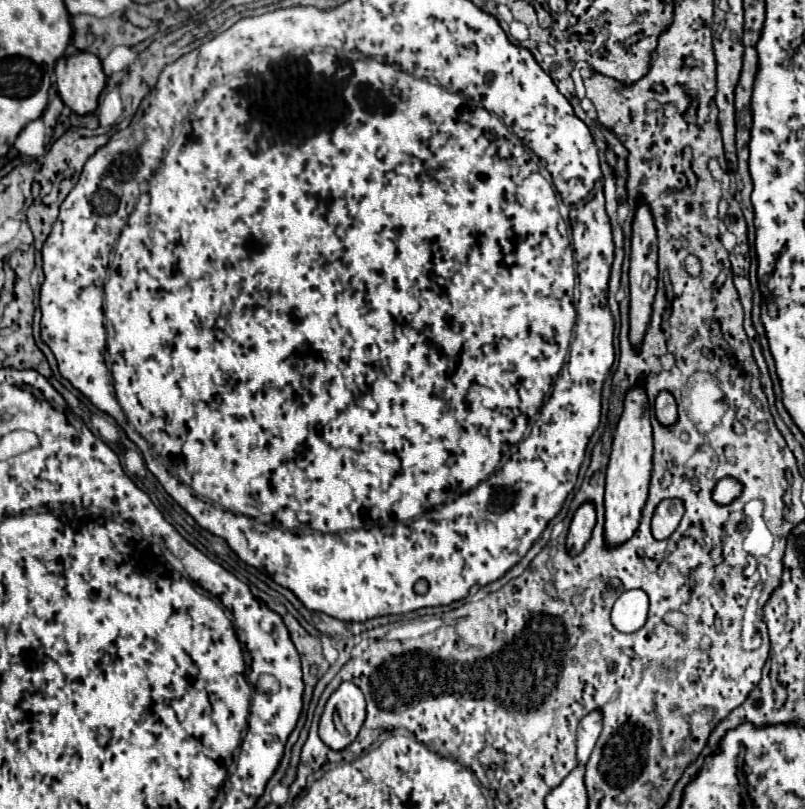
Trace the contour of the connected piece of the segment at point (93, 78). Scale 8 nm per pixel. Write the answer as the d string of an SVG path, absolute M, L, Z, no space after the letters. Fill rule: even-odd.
M80 51L56 61L56 87L62 101L78 115L90 113L98 105L98 95L106 85L102 63L94 53Z

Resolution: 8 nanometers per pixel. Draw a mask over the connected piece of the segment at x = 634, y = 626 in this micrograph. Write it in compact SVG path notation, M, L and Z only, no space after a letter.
M640 589L624 591L612 607L612 625L620 633L634 633L646 623L648 595Z

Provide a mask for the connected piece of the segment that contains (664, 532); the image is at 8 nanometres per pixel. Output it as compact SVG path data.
M664 499L656 507L656 511L654 511L654 517L652 517L652 535L656 539L666 539L678 527L682 515L684 515L682 501L678 501L678 499Z

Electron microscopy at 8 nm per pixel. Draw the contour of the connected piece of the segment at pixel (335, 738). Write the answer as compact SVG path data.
M342 683L326 701L320 717L320 739L330 749L348 747L366 719L362 691L354 683Z

